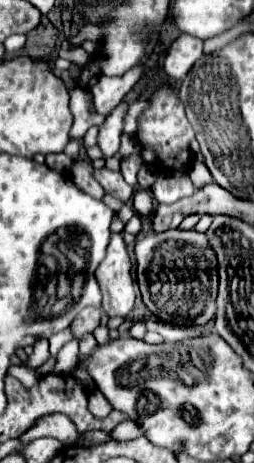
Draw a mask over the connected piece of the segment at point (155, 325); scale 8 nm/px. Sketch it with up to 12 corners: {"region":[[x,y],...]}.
{"region":[[158,318],[143,321],[147,330],[166,342],[203,334],[195,326],[173,325]]}

